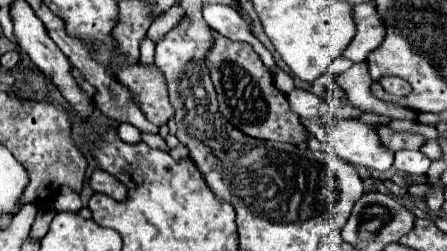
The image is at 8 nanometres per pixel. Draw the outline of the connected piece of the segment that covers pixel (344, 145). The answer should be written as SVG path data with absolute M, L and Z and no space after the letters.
M330 120L326 126L334 138L334 154L348 164L378 172L392 168L394 152L380 144L372 126L358 120Z

